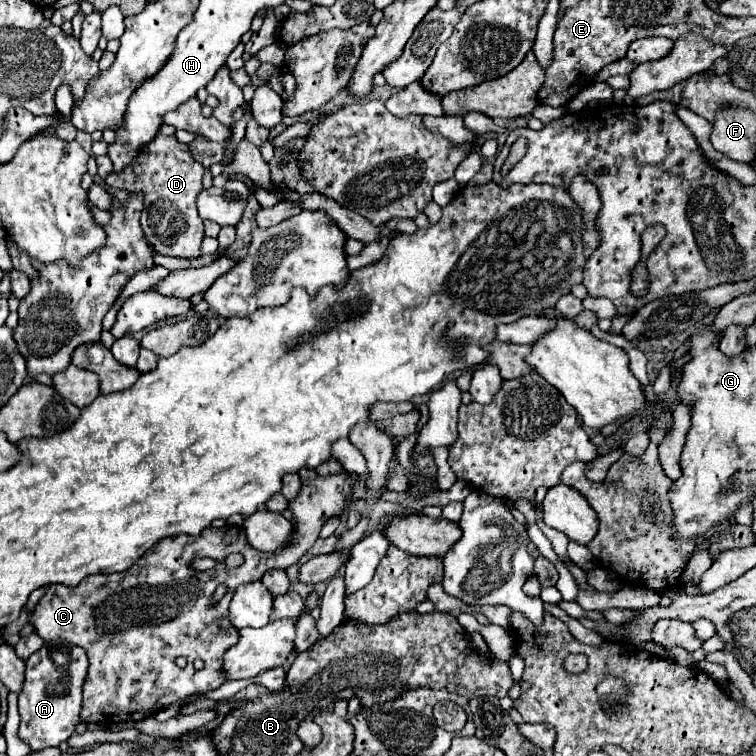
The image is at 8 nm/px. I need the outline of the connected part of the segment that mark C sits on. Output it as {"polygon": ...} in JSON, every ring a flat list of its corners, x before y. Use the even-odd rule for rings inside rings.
{"polygon":[[345,474,337,476,317,476,311,482,303,482,301,494,289,502,289,508,295,516,295,538,289,544,289,548,283,548,279,552,257,552,253,546,249,546,245,530,239,526,225,526,225,528,205,528,201,536,175,536,165,538,157,542,133,568,125,572,115,572,115,574,93,574,85,576,81,584,77,586,65,586,65,584,55,584,49,586,47,594,39,600,33,612,29,612,29,622,35,626,35,632,43,636,43,640,65,640,71,644,79,644,87,656,89,656,89,672,83,684,83,708,81,708,81,722,85,724,99,724,103,728,117,726,123,722,135,722,143,720,147,716,153,716,155,712,167,708,173,702,183,700,185,696,191,694,203,694,217,690,223,682,225,676,221,676,221,656,237,644,239,632,233,628,229,620,229,600,233,598,233,592,239,584,255,582,261,580,261,576,271,570,271,568,287,568,295,564,319,538,319,532,323,524,337,514,343,514,351,504,347,498,351,496,351,484,353,484,355,474,349,478],[229,552,241,552,245,556,245,562,241,568,235,568,231,572,225,570,223,558],[195,558,217,558,221,564,215,566,213,570,197,572,191,562],[219,584,227,586,227,594,223,600,213,604,213,592],[185,656,187,666,177,668,175,658],[201,658,205,662,203,670,193,668,193,660]]}

